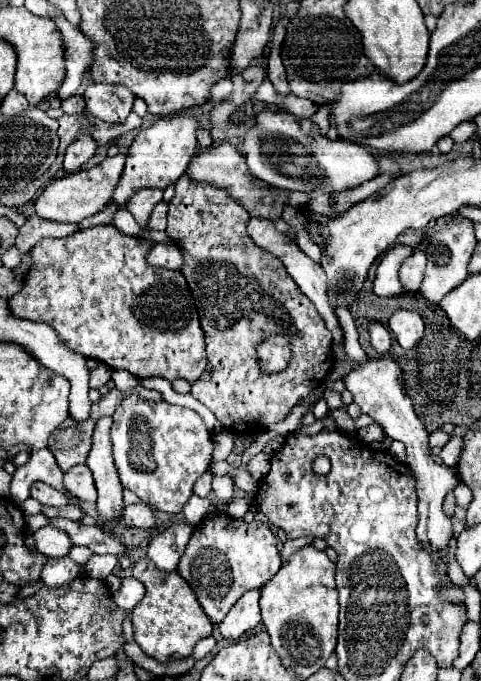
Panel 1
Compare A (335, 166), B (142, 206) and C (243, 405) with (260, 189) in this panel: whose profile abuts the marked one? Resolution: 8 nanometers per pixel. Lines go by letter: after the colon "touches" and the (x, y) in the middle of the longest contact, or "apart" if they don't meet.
A: touches (258, 178)
B: apart
C: touches (223, 190)

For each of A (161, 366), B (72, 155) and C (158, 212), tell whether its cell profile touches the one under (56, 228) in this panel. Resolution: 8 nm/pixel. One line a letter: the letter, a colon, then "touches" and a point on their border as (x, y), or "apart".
A: touches (53, 237)
B: apart
C: apart

